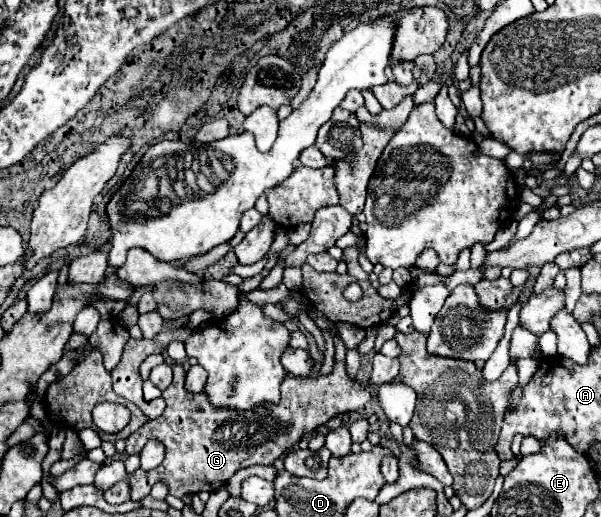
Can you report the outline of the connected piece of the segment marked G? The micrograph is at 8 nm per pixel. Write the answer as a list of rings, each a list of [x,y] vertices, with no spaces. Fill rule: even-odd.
[[[336,339],[336,365],[332,375],[318,375],[316,379],[302,377],[286,377],[282,383],[282,399],[280,405],[268,405],[262,415],[258,411],[250,411],[248,415],[240,415],[234,409],[212,409],[208,405],[208,397],[204,393],[190,393],[184,389],[184,369],[182,365],[174,365],[174,381],[162,393],[166,401],[166,411],[158,417],[142,425],[126,439],[126,453],[132,455],[140,451],[146,441],[158,439],[166,445],[166,457],[162,465],[154,471],[136,469],[128,475],[130,499],[144,499],[156,481],[164,481],[168,485],[168,493],[174,497],[194,495],[200,491],[216,491],[228,483],[228,479],[242,467],[250,465],[272,465],[286,449],[302,439],[302,435],[312,433],[318,425],[330,421],[334,415],[358,411],[372,399],[372,387],[390,383],[398,371],[398,359],[390,359],[382,353],[374,357],[372,377],[368,383],[350,379],[344,369],[346,347],[342,339]]]

